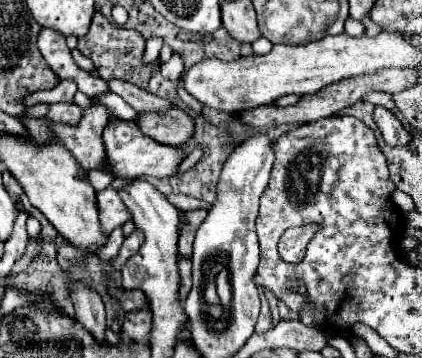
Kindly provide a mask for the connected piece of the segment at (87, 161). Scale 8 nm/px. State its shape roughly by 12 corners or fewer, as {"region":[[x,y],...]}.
{"region":[[92,101],[80,125],[52,131],[86,171],[108,169],[108,115]]}

